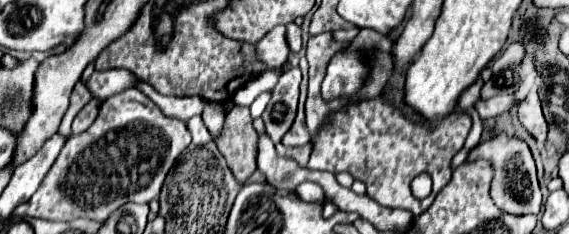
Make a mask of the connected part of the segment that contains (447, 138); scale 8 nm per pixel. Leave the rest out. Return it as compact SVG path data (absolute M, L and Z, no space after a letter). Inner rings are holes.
M382 97L360 99L356 103L342 107L338 113L334 113L334 117L330 117L330 121L326 121L326 125L322 125L322 129L318 129L318 133L312 137L312 153L310 153L306 167L316 169L316 171L328 171L328 173L348 171L354 179L360 179L366 185L366 195L370 199L378 201L384 207L406 209L414 217L418 217L434 203L440 189L450 181L452 157L464 147L470 127L472 127L472 119L470 119L470 115L464 115L464 113L446 115L434 127L430 127L424 123L414 123L414 121L406 119L398 107L386 103ZM420 173L428 173L432 177L432 193L422 201L414 199L410 193L410 181Z

